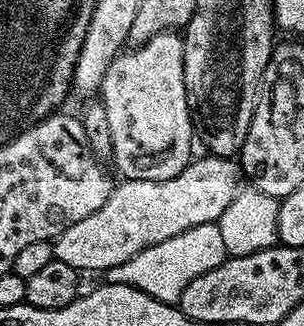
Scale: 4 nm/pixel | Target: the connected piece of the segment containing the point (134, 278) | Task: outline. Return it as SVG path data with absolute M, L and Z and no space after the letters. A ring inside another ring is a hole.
M217 223L205 224L184 230L184 234L168 238L168 242L156 242L156 246L140 250L140 254L136 254L128 262L111 268L108 276L113 283L130 284L160 302L177 305L184 290L188 290L188 282L196 282L196 278L200 278L200 274L208 274L208 270L216 270L216 266L223 264L226 259L224 238Z

